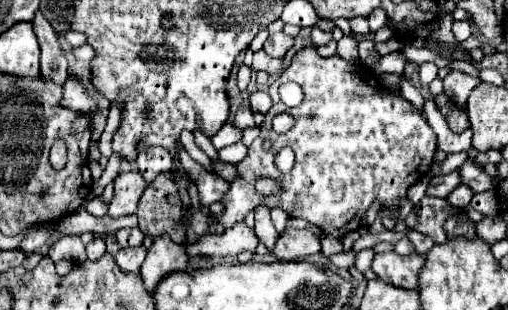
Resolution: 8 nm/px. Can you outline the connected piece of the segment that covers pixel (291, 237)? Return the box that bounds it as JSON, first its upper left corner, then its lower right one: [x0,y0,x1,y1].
[272,229,320,261]

